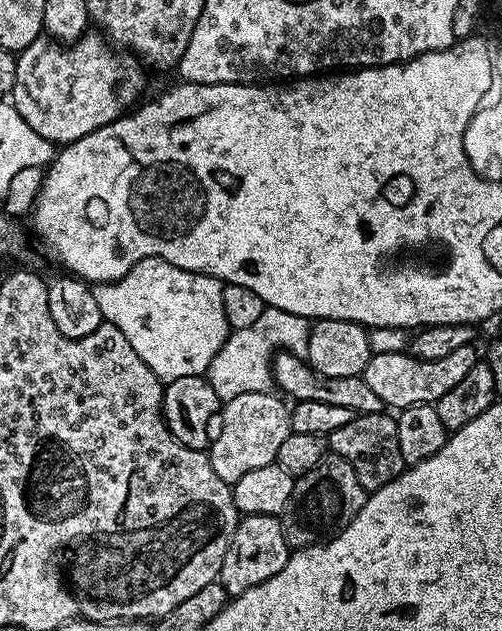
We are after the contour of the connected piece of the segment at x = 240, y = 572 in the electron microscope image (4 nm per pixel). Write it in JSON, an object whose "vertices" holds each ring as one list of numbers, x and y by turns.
{"vertices":[[246,514,238,521,235,536,231,540,231,548,227,548,227,556,223,560,221,587,226,595,236,596,255,588,255,584,263,584,263,580,271,580,275,572,283,572,287,564,291,547,285,539,281,520,275,514]]}

